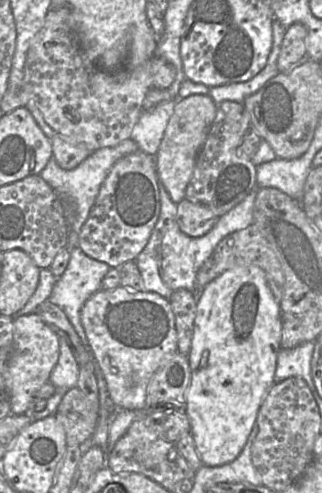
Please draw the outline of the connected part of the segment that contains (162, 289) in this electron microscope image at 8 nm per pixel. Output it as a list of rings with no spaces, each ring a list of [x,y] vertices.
[[[158,180],[160,196],[160,214],[148,243],[136,258],[136,265],[142,276],[144,287],[169,299],[179,289],[193,291],[196,289],[197,273],[210,257],[218,243],[226,236],[247,228],[254,223],[253,207],[256,192],[251,193],[229,212],[219,217],[214,227],[201,237],[190,237],[184,234],[177,223],[177,205],[171,200],[168,191]]]

